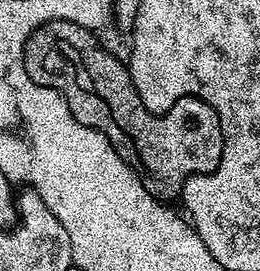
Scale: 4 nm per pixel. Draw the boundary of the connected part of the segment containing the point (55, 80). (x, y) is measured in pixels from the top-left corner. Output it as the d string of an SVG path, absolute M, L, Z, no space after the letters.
M50 22L41 28L34 30L29 36L29 40L23 49L23 59L25 60L25 72L29 72L31 79L37 84L48 86L55 90L56 95L63 98L64 103L70 109L72 119L74 121L85 124L89 130L97 130L107 138L111 144L112 151L118 154L125 160L125 164L129 164L129 168L135 170L135 175L139 177L145 184L145 188L154 198L158 198L160 202L167 204L172 200L170 198L178 199L183 192L183 186L190 180L194 174L208 174L217 168L217 164L221 164L221 156L223 155L223 133L221 132L221 120L217 116L217 112L212 108L208 102L200 98L182 98L177 100L177 104L173 104L173 108L169 108L166 114L151 114L145 108L145 104L141 104L141 96L137 92L137 88L131 79L130 69L119 58L114 58L113 55L107 54L107 50L98 42L96 35L90 30L81 28L81 24L73 24L72 22Z

